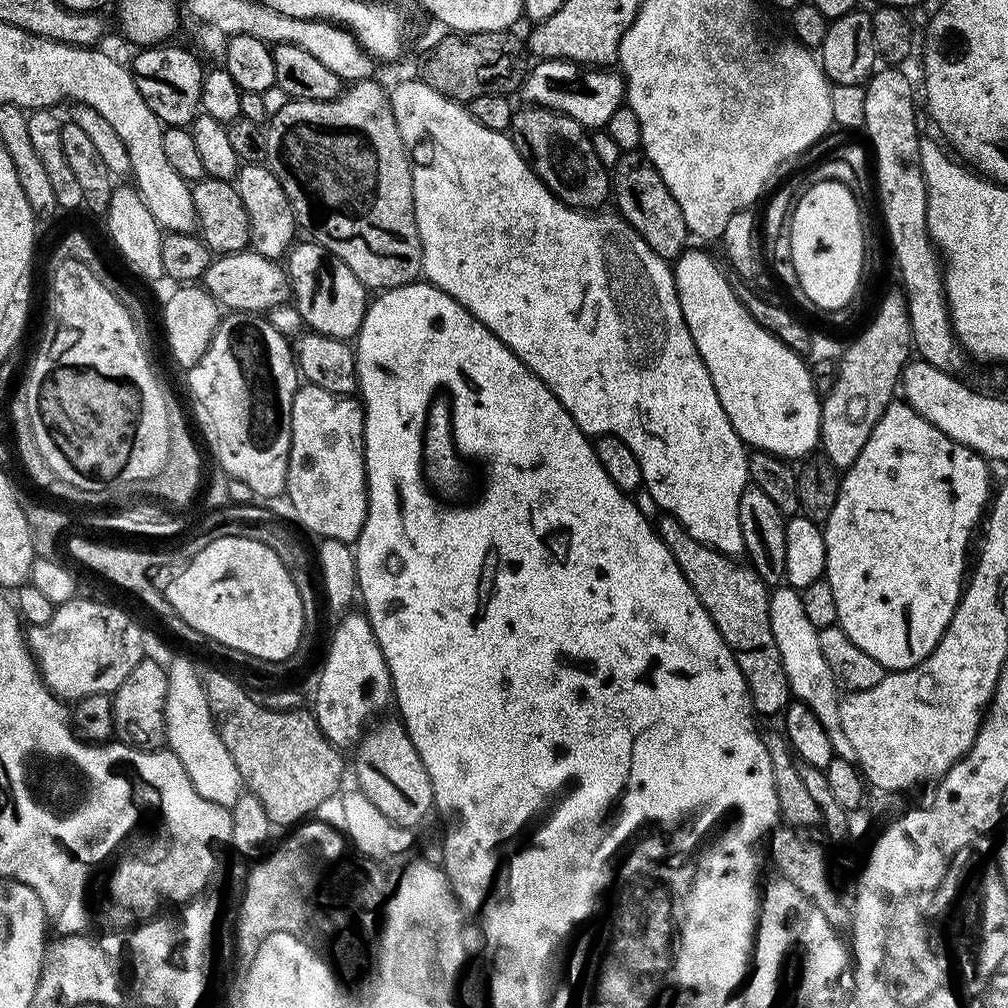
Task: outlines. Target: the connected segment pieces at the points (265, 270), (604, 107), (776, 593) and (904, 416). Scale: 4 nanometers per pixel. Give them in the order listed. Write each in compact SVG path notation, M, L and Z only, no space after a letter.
M241 250L217 255L202 277L202 286L225 309L236 314L264 314L290 296L290 280L276 260L266 258L255 250Z
M546 60L531 65L525 75L522 93L529 105L542 108L555 108L565 112L570 118L583 124L589 130L600 130L607 125L608 119L618 110L626 96L626 85L612 70L585 70L570 60Z
M787 586L773 587L768 598L768 614L770 630L774 630L774 642L778 642L778 654L782 654L782 666L786 670L793 697L799 703L810 706L814 714L818 714L818 722L822 722L822 726L826 726L826 734L830 734L833 753L843 760L855 761L856 755L842 730L840 721L841 697L838 695L830 667L822 656L818 629L812 625L810 618L806 618L799 591Z
M893 402L876 421L868 441L857 454L857 460L843 473L834 510L830 510L827 520L822 524L826 542L826 566L824 567L826 579L830 582L830 590L834 590L834 606L838 606L839 628L849 636L854 646L865 651L888 672L905 672L918 667L938 646L942 634L948 629L948 623L958 606L960 593L966 583L966 569L970 564L968 543L972 540L972 531L976 527L976 531L981 527L982 517L990 504L988 468L990 468L989 461L974 450L951 440L942 430L938 430L937 426L932 425L926 418L920 417L908 403Z

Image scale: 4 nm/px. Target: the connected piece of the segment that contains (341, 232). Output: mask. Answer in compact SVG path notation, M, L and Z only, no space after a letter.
M376 78L355 81L343 94L334 100L293 100L288 99L277 113L270 116L267 125L269 158L267 163L278 178L282 190L292 207L292 214L297 225L312 232L311 239L323 245L324 251L333 256L341 265L351 270L368 290L387 290L397 288L403 284L413 283L422 272L422 253L420 251L420 235L416 225L416 215L412 205L412 161L408 149L404 146L404 139L398 130L398 122L392 113L392 102L386 88L376 81Z

